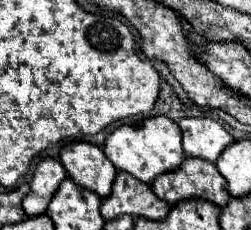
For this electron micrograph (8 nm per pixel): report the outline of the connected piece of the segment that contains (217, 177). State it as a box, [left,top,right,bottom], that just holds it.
[151,158,231,208]

